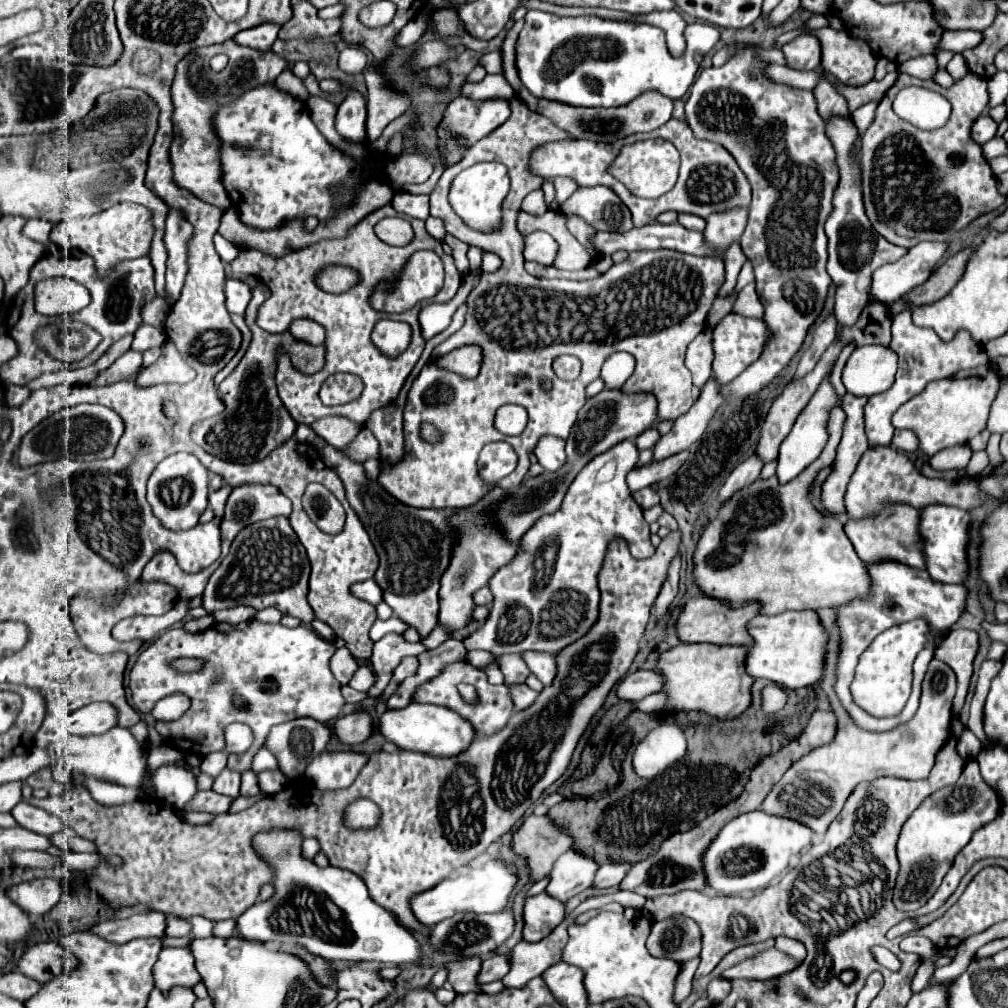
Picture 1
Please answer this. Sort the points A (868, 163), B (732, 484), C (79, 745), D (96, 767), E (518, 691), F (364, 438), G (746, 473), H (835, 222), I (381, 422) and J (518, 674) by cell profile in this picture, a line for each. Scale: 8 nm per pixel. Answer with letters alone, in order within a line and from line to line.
A
B G
C D
E
F
H
I
J

